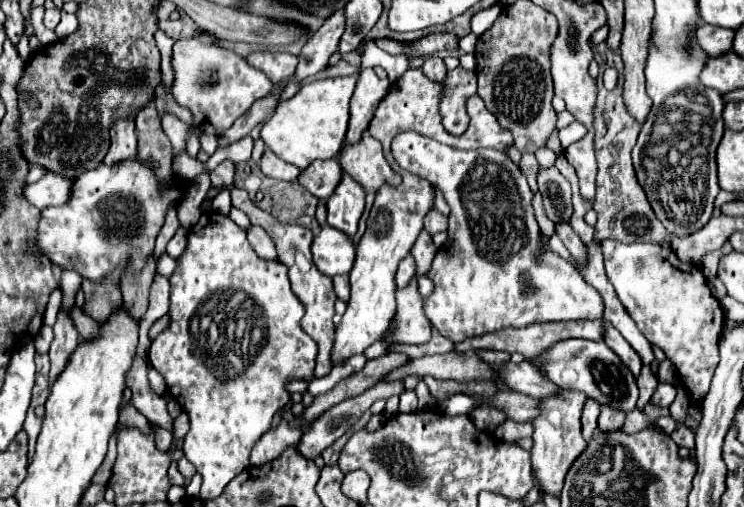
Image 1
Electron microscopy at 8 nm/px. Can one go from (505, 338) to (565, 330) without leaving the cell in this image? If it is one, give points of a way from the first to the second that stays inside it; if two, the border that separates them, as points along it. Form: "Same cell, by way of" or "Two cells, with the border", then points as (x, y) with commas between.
Same cell, by way of (546, 341)

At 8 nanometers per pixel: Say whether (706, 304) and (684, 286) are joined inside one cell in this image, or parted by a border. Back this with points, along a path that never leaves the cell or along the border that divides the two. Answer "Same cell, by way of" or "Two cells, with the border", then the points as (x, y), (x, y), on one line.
Same cell, by way of (690, 301)

